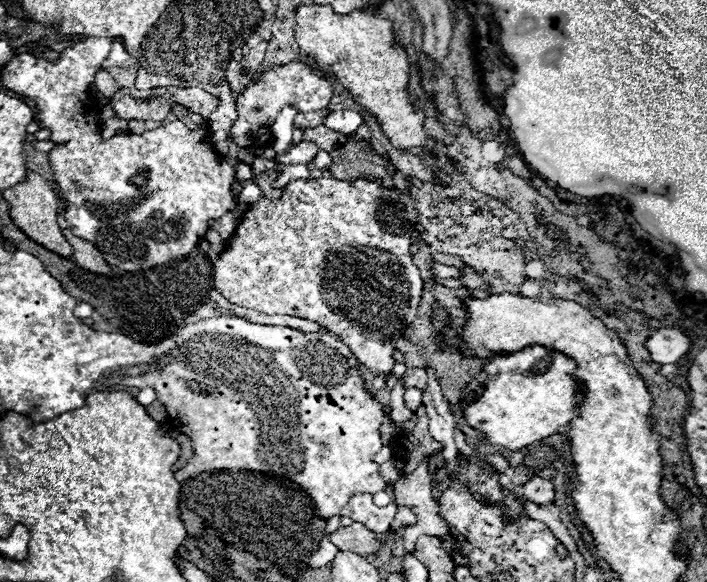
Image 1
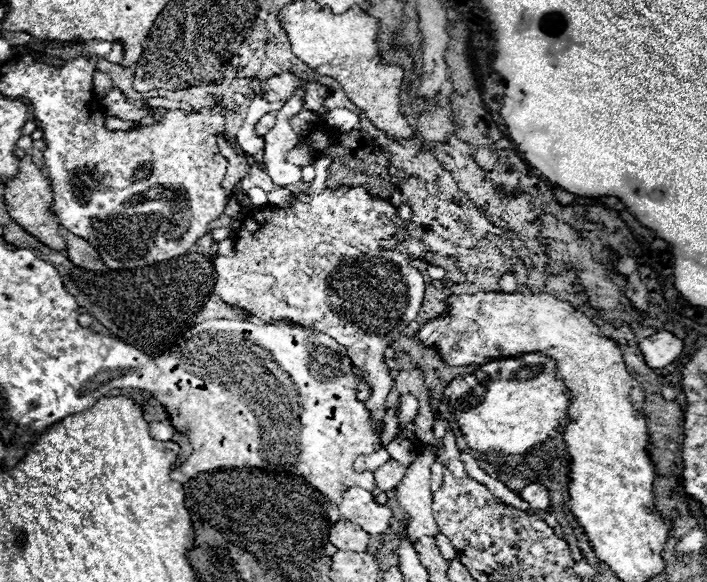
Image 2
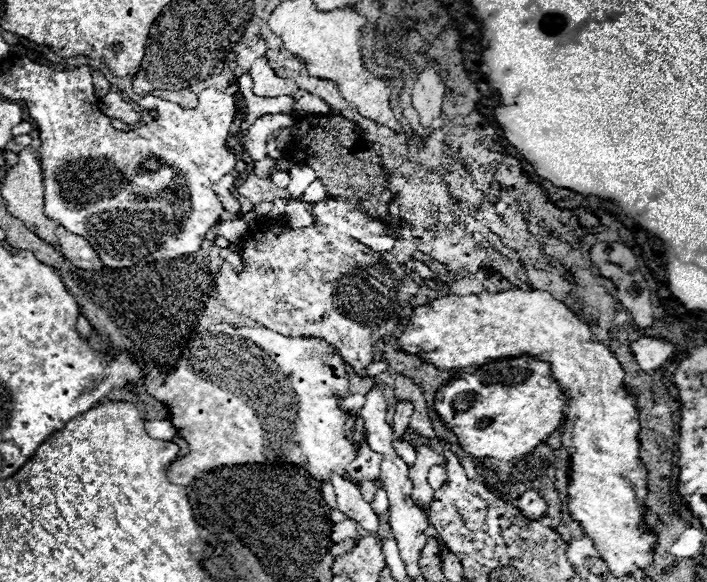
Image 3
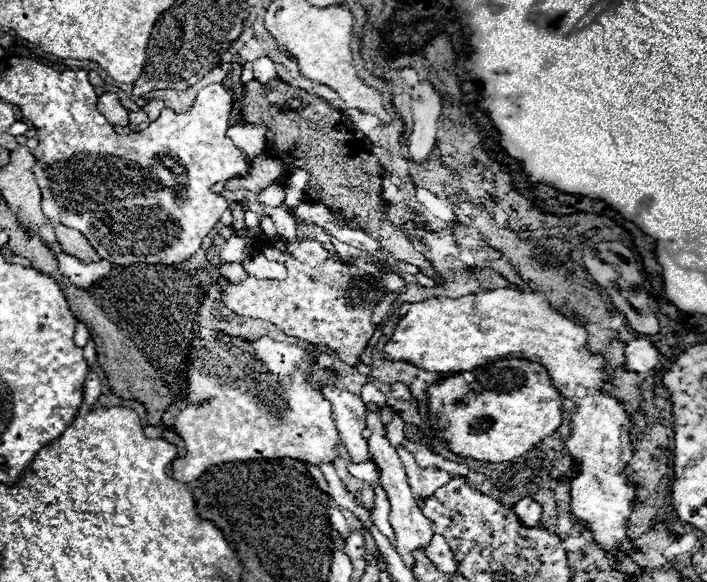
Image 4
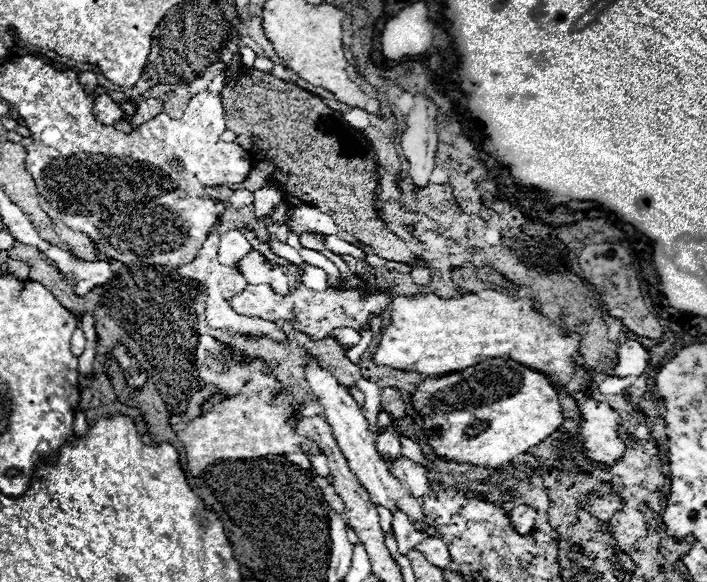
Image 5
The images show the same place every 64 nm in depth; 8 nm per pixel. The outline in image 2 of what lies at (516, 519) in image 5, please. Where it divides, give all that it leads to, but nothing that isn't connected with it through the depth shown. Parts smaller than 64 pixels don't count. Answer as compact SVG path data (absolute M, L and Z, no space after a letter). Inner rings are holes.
M530 484L520 492L520 498L524 502L528 502L528 506L532 510L548 510L550 506L550 498L548 498L548 490L542 484Z

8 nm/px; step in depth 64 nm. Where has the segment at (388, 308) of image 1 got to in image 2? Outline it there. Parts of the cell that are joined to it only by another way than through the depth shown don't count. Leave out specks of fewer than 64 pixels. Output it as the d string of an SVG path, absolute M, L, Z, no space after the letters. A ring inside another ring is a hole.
M364 188L324 190L318 196L300 192L292 208L270 206L264 210L254 210L236 234L236 258L218 256L214 260L214 292L222 302L244 308L250 316L262 320L264 324L288 320L294 326L322 332L348 350L348 358L358 368L358 374L370 384L372 392L364 406L376 422L376 434L382 448L386 448L382 438L382 418L386 414L386 394L392 388L388 368L382 366L382 352L418 316L424 296L424 280L418 270L410 268L408 260L400 256L400 252L382 250L378 240L394 236L396 242L402 242L406 224L408 220L400 218L398 208L392 206L390 200L372 200Z

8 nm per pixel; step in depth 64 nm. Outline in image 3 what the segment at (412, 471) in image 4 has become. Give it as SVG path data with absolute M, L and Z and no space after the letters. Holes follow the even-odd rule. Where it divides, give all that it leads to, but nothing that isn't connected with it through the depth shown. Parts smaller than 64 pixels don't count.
M406 440L394 442L394 450L396 450L396 454L406 462L406 466L412 466L412 464L414 464L414 448L412 448ZM440 465L432 466L429 470L427 480L432 489L439 489L444 484L444 480L446 480L446 468L442 468Z

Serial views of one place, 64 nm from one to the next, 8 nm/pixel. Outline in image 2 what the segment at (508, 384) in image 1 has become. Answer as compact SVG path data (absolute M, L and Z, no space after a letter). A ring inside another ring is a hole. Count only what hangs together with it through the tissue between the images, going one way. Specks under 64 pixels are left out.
M538 352L498 358L480 366L476 374L458 376L444 388L442 398L468 448L482 454L524 454L568 422L568 388L556 376L556 362Z

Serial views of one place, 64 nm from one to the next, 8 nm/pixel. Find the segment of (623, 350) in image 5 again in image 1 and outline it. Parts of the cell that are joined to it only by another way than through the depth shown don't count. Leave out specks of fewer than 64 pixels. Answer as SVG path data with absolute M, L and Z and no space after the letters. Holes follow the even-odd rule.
M662 328L646 340L652 362L664 366L678 362L690 348L690 338L676 328Z

